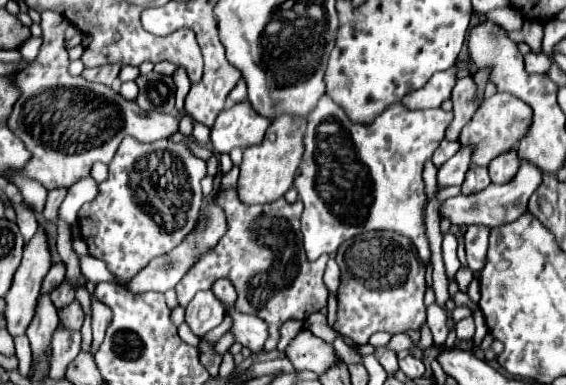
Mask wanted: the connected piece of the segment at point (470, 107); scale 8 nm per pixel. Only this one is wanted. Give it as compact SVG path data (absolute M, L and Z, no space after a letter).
M467 75L463 79L457 79L457 83L453 87L453 93L451 93L451 101L453 101L453 115L455 117L453 117L453 121L447 129L445 139L457 141L461 129L465 127L467 121L471 121L473 113L477 111L477 107L483 101L483 95L477 93L477 83L473 81L471 75Z

